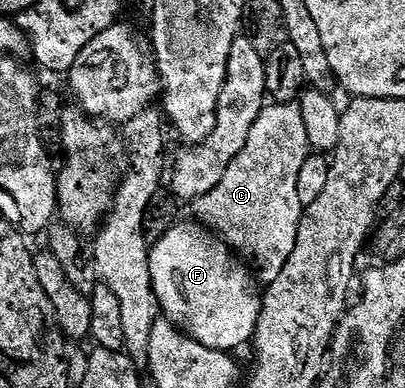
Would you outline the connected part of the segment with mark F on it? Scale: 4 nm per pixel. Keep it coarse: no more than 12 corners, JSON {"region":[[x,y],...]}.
{"region":[[205,225],[153,242],[161,316],[230,353],[262,310],[246,262]]}

